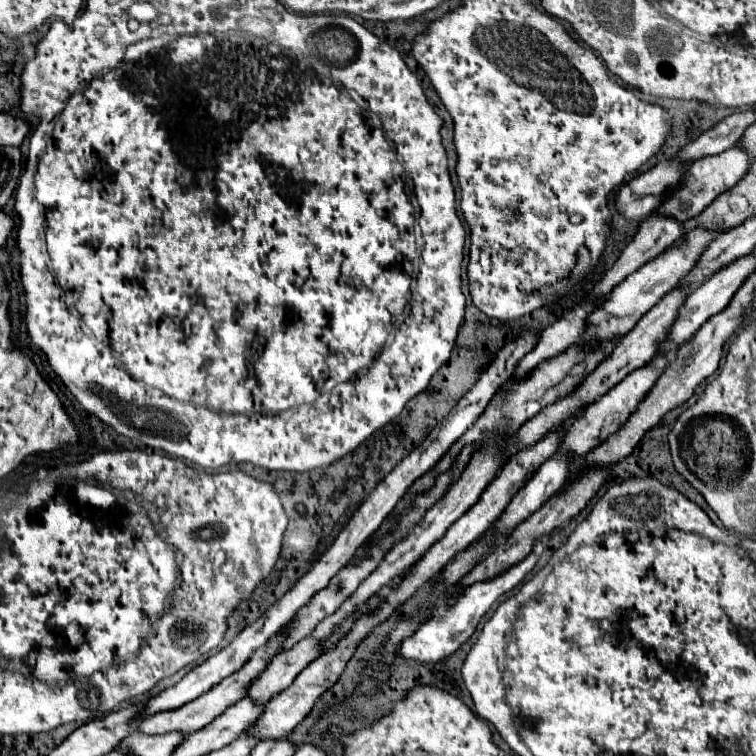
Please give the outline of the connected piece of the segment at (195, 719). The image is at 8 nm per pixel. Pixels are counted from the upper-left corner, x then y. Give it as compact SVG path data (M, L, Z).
M270 642L260 648L258 652L254 652L254 656L248 660L248 664L244 664L244 668L240 668L238 672L230 674L228 678L224 678L220 684L212 686L210 692L198 696L198 700L192 700L176 710L168 710L162 714L154 714L154 716L146 716L142 722L138 722L138 730L144 734L168 734L168 732L184 732L190 734L198 728L204 728L206 724L210 724L216 716L220 716L228 706L234 704L234 700L242 700L242 688L246 688L246 684L250 684L250 680L254 676L258 676L258 672L262 672L262 668L266 668L266 664L270 662L270 656L274 656L274 648L270 648Z

